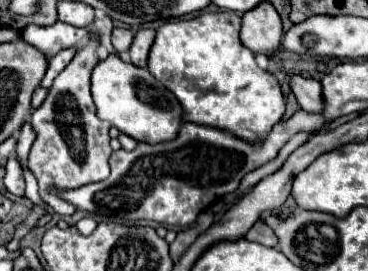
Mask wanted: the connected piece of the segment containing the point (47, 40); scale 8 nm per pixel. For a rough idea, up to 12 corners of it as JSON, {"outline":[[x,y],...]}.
{"outline":[[64,22],[26,26],[22,38],[52,58],[82,46],[88,28]]}

